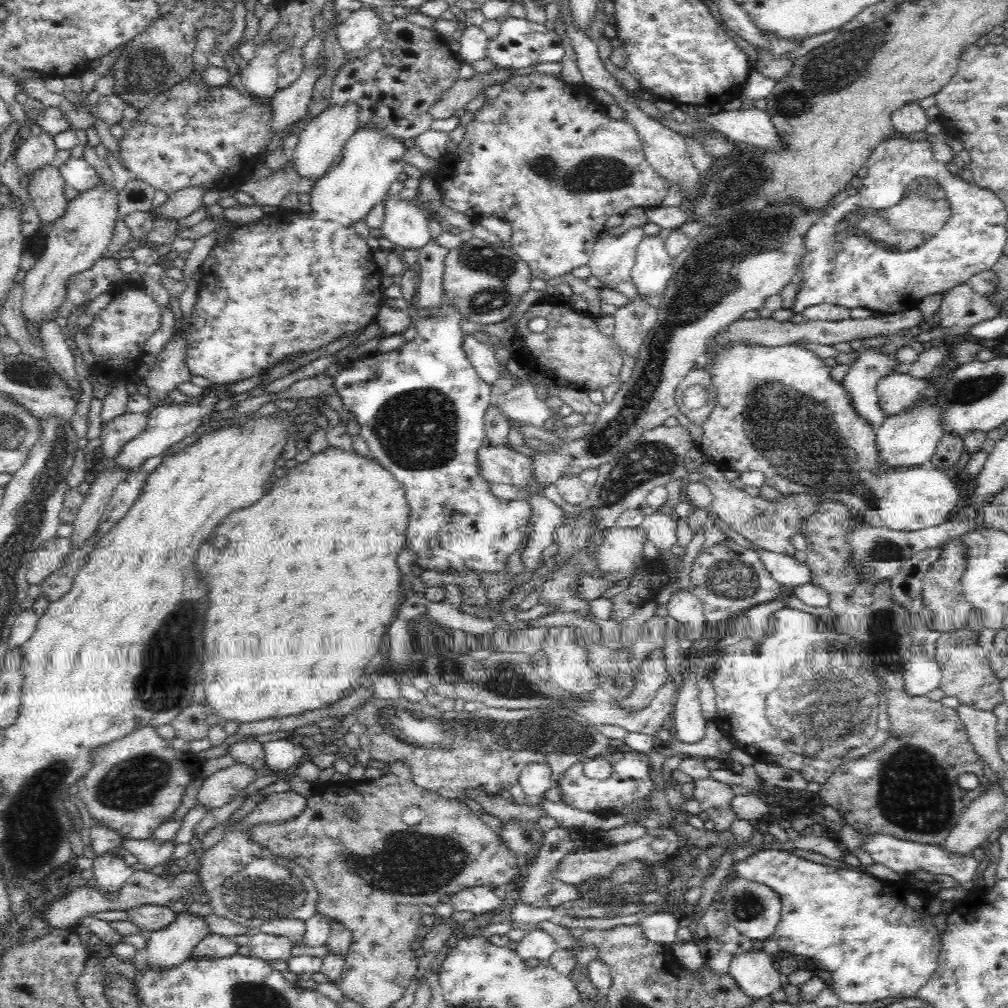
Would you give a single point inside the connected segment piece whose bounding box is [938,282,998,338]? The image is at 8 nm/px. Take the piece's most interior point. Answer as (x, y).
(961, 307)

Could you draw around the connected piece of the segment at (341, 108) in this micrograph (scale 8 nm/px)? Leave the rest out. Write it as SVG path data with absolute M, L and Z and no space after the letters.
M344 102L344 104L330 104L316 116L312 116L301 130L293 153L289 153L292 165L296 173L304 180L318 181L322 179L332 168L337 156L341 156L343 147L347 144L348 138L354 134L359 124L359 112L361 108L355 102Z

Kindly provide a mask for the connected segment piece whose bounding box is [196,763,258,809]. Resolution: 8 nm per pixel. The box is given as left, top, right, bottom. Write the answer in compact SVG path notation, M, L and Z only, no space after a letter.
M235 763L203 780L196 795L197 800L206 808L220 808L228 804L239 790L252 784L256 778L258 775L254 768L246 764Z

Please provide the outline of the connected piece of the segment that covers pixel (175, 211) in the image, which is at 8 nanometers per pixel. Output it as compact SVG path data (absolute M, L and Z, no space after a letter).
M188 186L187 188L182 188L170 195L163 206L151 211L150 214L154 216L154 221L158 221L158 215L180 221L204 205L203 199L206 192L208 191L202 187Z

